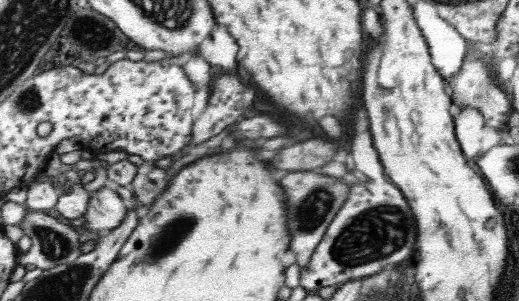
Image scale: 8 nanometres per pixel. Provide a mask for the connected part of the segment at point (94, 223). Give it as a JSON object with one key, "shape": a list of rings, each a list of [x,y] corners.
{"shape":[[[108,185],[92,194],[82,230],[96,233],[99,237],[106,236],[121,227],[128,214],[129,209],[126,208],[124,200],[116,194],[114,185]]]}

